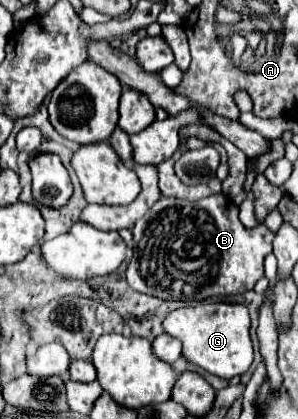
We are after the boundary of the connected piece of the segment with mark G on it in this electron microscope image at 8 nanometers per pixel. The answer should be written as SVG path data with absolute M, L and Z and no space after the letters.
M199 303L171 311L163 327L169 335L181 339L187 361L221 379L235 379L243 375L253 361L253 345L249 337L249 311L239 303Z

